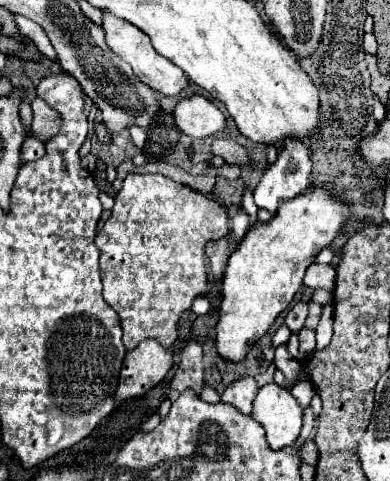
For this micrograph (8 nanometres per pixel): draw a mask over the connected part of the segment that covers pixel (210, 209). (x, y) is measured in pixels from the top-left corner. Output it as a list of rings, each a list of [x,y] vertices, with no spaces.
[[[127,174],[121,190],[115,196],[111,218],[97,234],[95,244],[101,250],[101,280],[103,298],[119,314],[123,328],[123,344],[127,350],[137,348],[145,338],[161,342],[165,348],[173,346],[179,332],[179,320],[185,310],[191,308],[195,296],[207,290],[209,262],[205,248],[213,240],[221,240],[229,234],[227,208],[213,196],[199,194],[185,184],[177,184],[161,174]]]

